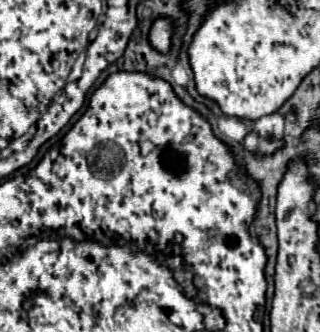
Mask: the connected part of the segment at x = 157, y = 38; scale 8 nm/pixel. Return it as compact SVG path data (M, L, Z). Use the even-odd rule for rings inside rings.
M156 19L152 25L152 31L150 31L152 45L160 53L166 53L170 49L170 37L172 37L172 23L168 19Z

